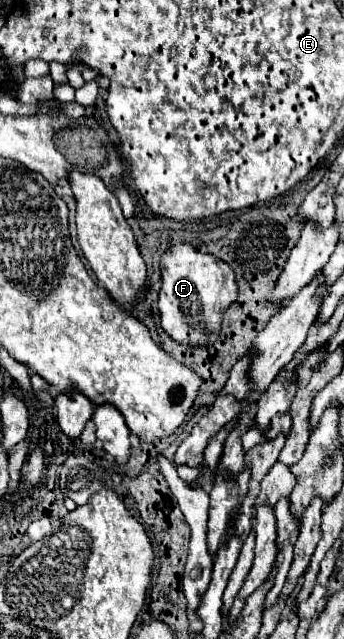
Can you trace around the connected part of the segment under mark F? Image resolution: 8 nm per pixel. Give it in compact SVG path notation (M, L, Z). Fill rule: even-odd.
M188 243L172 245L160 257L162 287L160 287L160 325L178 343L210 345L220 331L222 313L236 301L236 277L228 263L216 259L212 253L202 253Z

